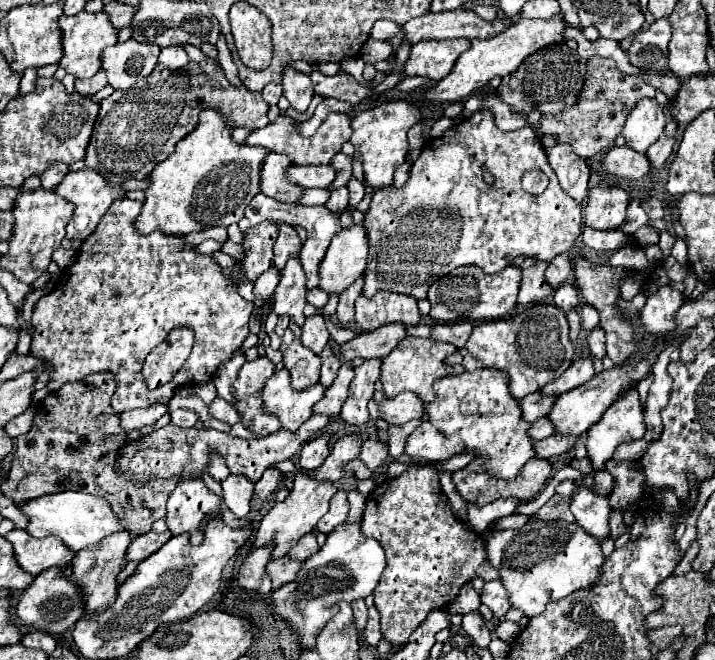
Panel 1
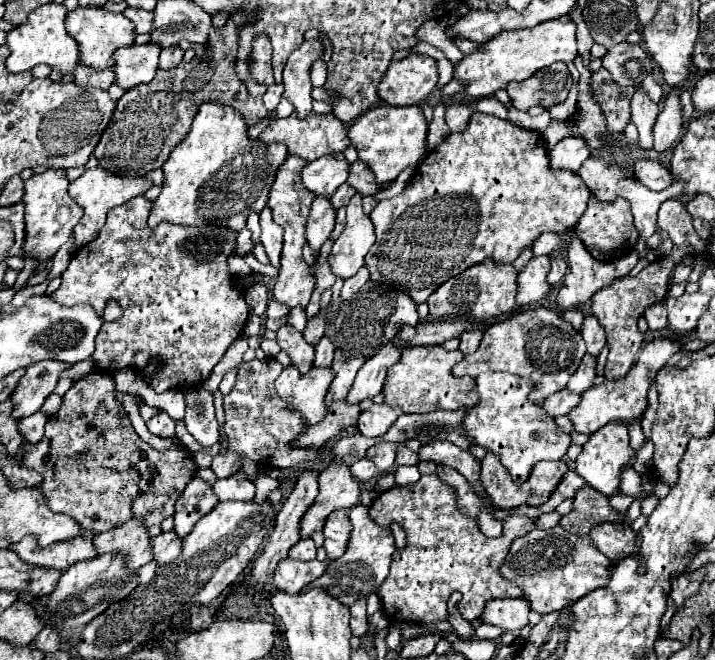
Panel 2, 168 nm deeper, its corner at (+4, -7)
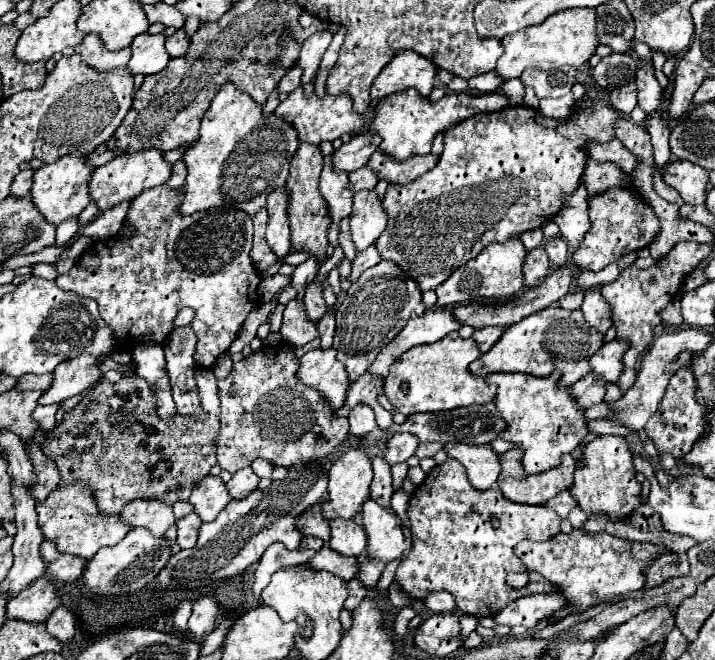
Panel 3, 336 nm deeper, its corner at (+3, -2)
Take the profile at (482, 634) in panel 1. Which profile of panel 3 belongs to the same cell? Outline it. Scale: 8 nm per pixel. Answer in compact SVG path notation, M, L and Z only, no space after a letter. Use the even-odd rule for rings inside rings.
M435 592L435 594L427 596L427 598L421 598L421 602L433 614L439 614L439 612L443 612L443 614L455 612L455 598L449 592Z

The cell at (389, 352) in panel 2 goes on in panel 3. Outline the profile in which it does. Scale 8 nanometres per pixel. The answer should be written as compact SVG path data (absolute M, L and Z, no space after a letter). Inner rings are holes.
M429 308L419 318L409 318L407 326L383 348L379 358L371 364L369 372L377 376L387 376L389 366L409 348L419 344L433 344L441 338L445 338L449 332L459 330L463 324L453 318L449 308Z

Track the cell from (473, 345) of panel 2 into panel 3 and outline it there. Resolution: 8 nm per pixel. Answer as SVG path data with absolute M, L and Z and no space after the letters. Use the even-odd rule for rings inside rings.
M493 326L493 328L481 328L473 334L473 340L477 342L479 350L481 352L487 352L491 350L491 346L501 338L501 334L505 332L505 328L499 328L499 326Z

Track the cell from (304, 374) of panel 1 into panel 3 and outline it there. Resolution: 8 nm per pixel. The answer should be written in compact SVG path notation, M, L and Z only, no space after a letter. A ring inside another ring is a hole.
M295 298L295 300L289 300L289 304L285 306L283 324L281 324L279 332L285 342L289 342L293 346L303 346L317 336L317 326L315 326L315 322L309 320L303 302L299 302Z

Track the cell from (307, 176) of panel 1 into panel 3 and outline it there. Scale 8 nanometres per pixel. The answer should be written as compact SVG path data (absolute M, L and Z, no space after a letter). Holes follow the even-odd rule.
M363 130L355 136L351 136L349 142L345 142L339 150L333 154L333 166L335 170L359 170L367 164L367 158L379 148L379 134L371 134L371 130Z

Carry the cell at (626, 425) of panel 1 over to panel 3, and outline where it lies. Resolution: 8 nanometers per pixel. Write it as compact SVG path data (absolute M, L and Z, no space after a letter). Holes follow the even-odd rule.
M599 436L585 446L579 468L575 470L575 482L571 494L577 506L587 514L607 514L611 520L623 520L631 516L643 502L639 498L641 484L635 478L633 454L627 440L621 436Z

